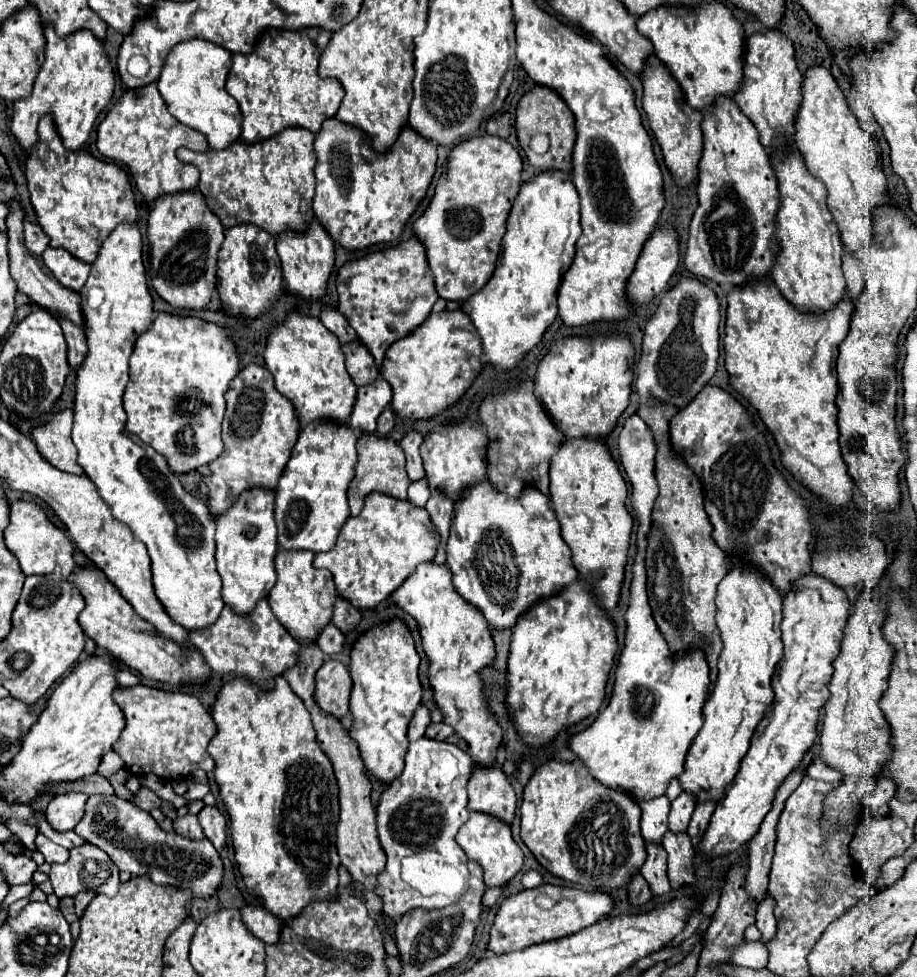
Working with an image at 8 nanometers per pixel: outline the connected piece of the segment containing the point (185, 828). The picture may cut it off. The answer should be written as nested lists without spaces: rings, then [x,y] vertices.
[[[184,815],[184,817],[174,817],[172,819],[172,829],[184,837],[190,837],[190,839],[198,839],[198,837],[204,837],[202,829],[198,827],[198,819],[196,815]]]

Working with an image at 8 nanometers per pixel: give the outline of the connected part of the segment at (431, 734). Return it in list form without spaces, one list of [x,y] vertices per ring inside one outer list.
[[[432,723],[432,725],[428,725],[428,731],[424,733],[424,737],[436,739],[436,741],[444,741],[452,733],[454,733],[452,727],[448,727],[446,723]]]

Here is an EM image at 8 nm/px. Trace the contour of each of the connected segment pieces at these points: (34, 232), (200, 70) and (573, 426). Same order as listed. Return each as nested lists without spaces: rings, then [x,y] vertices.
[[[24,221],[24,243],[26,243],[30,253],[42,255],[44,249],[48,247],[48,241],[50,239],[44,235],[44,231],[40,231],[40,227],[36,223]]]
[[[190,39],[178,43],[170,53],[162,67],[162,75],[158,79],[158,91],[168,107],[168,111],[184,125],[200,131],[210,149],[228,147],[242,133],[242,113],[234,97],[224,89],[226,77],[232,67],[232,55],[214,43],[204,39]]]
[[[608,335],[608,337],[568,337],[552,345],[548,355],[540,361],[538,373],[534,379],[534,395],[540,399],[544,409],[548,411],[552,423],[556,423],[558,431],[564,437],[592,437],[606,439],[608,433],[616,427],[618,417],[624,413],[632,393],[632,363],[634,347],[626,335]]]

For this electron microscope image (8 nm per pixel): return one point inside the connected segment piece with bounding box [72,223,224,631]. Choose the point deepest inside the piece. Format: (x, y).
(178, 531)

